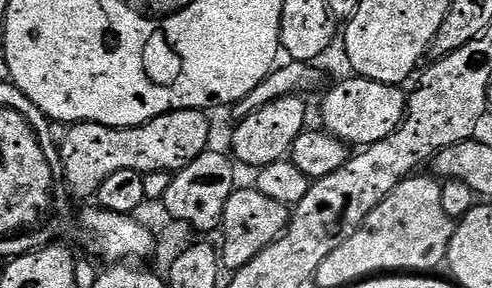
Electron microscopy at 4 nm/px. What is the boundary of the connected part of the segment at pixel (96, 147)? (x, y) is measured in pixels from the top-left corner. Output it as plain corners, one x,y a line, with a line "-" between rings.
178,109
172,113
166,113
153,118
149,123
138,125
135,129
114,129
97,123
83,123
73,125
66,130
67,138
63,141
63,165
61,161
61,173
69,186
70,192
79,197
94,198
99,188
109,175
116,171
137,171
144,175
148,173
170,173
172,175
180,169
189,167
193,159
197,159
202,153
208,152
211,141
211,121
208,114
202,109

